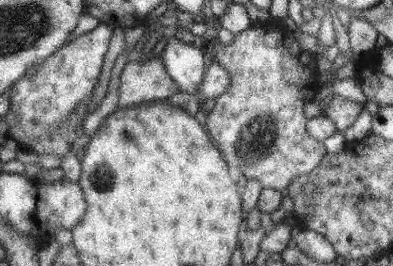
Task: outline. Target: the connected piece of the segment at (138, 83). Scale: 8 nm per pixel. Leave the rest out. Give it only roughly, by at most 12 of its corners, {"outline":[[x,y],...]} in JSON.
{"outline":[[126,57],[118,108],[165,101],[179,91],[159,59]]}

